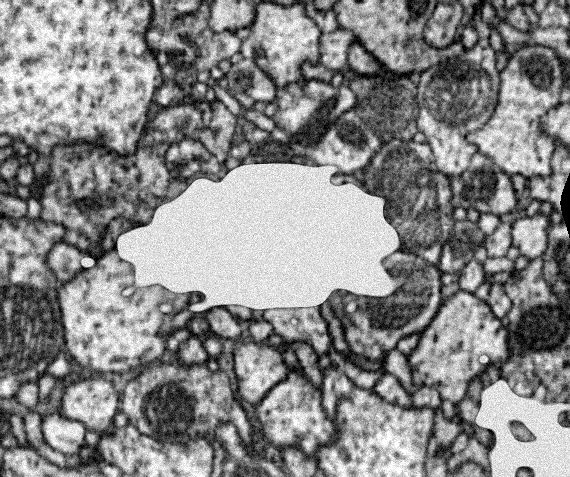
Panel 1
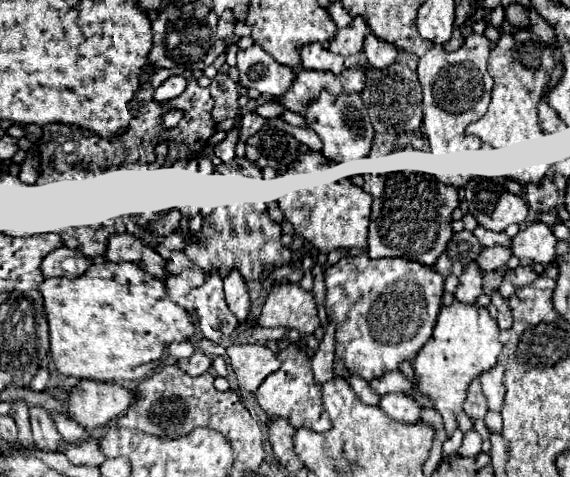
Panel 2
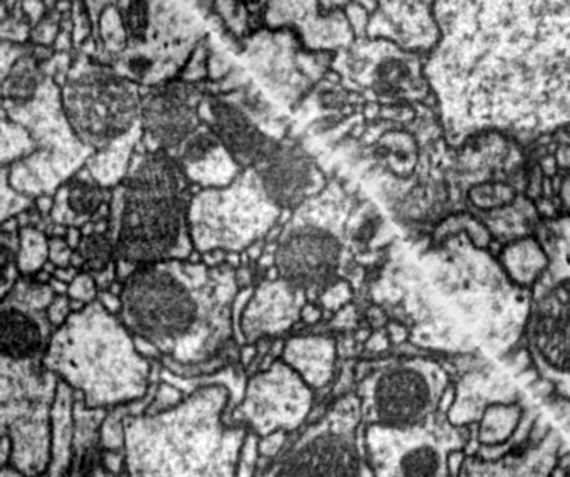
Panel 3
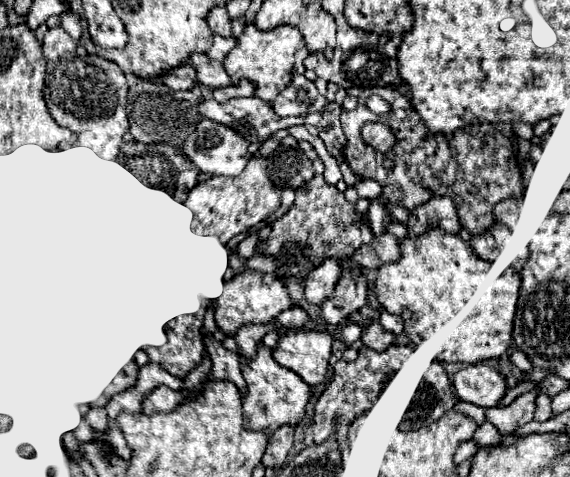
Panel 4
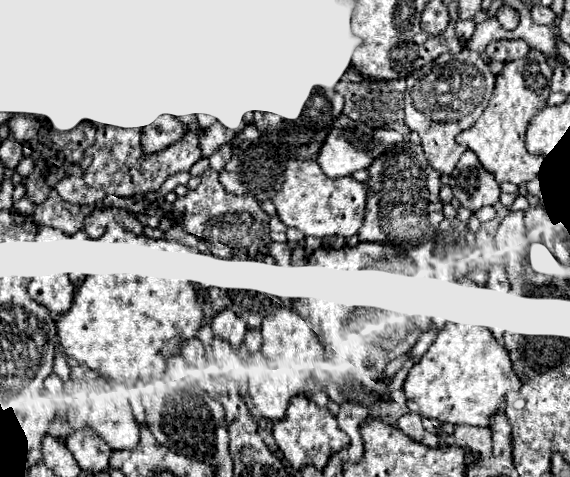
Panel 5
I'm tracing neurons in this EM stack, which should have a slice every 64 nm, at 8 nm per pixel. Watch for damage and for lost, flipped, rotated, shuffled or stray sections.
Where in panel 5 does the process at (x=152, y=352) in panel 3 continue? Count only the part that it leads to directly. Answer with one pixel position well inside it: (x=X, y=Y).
(x=425, y=343)

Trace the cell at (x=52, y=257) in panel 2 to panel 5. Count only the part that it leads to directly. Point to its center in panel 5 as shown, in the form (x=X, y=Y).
(x=50, y=284)

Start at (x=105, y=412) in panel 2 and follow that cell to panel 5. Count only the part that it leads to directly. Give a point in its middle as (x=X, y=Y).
(x=108, y=412)

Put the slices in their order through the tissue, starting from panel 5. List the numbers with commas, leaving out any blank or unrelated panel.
5, 3, 1, 4, 2

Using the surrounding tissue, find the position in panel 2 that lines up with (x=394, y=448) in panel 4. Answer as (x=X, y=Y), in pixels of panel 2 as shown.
(x=198, y=458)

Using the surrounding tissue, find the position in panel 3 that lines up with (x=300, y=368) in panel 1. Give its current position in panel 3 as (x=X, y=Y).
(x=269, y=352)

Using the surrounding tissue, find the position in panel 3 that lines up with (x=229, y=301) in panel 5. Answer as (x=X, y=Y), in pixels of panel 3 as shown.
(x=338, y=277)

